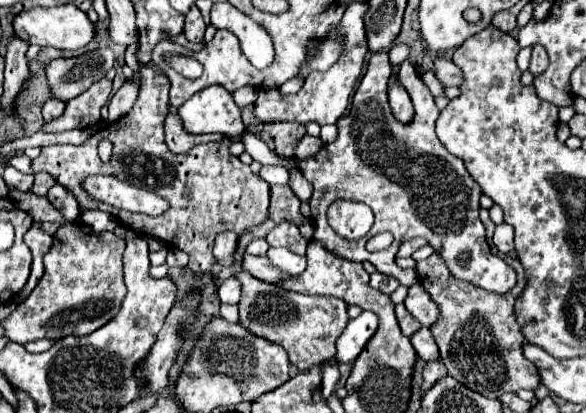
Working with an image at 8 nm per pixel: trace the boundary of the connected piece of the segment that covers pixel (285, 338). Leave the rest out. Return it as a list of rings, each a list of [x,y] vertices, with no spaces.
[[[250,272],[238,274],[242,282],[240,298],[240,324],[246,324],[250,332],[270,342],[284,346],[290,362],[298,370],[308,370],[314,364],[322,364],[336,354],[336,340],[348,324],[348,304],[340,298],[328,296],[304,296],[292,290],[284,290],[276,284],[262,282]]]

